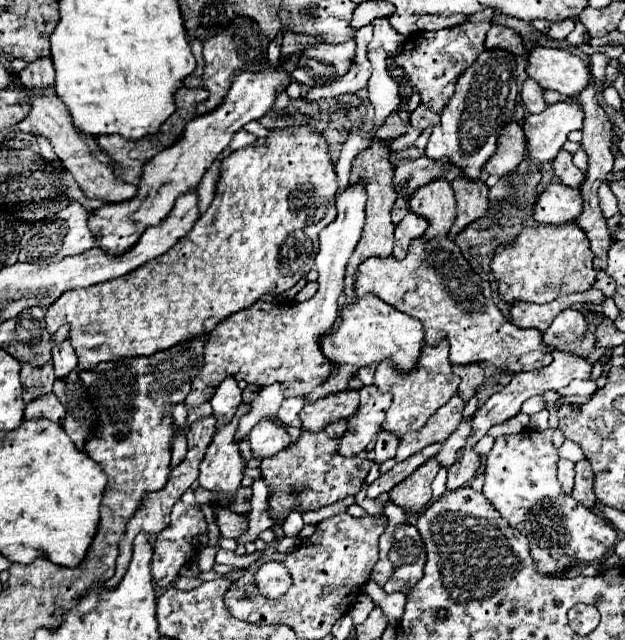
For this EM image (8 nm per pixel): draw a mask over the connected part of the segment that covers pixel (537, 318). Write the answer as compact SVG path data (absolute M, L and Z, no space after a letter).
M587 290L587 292L557 296L549 304L531 304L531 302L515 300L511 304L511 318L513 318L513 324L519 328L537 328L539 332L545 332L559 312L581 302L603 302L603 298L605 298L603 292Z

